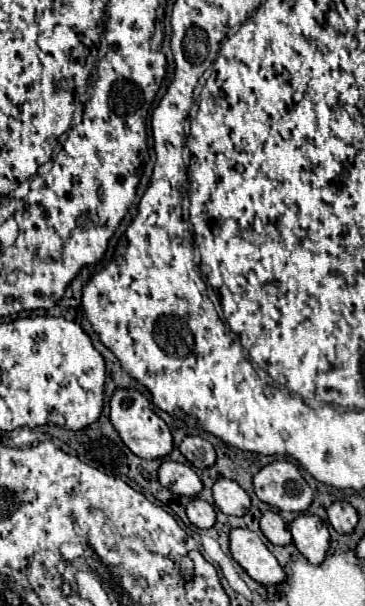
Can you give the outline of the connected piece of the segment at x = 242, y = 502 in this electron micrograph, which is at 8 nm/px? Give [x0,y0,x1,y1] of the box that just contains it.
[213,479,251,515]

